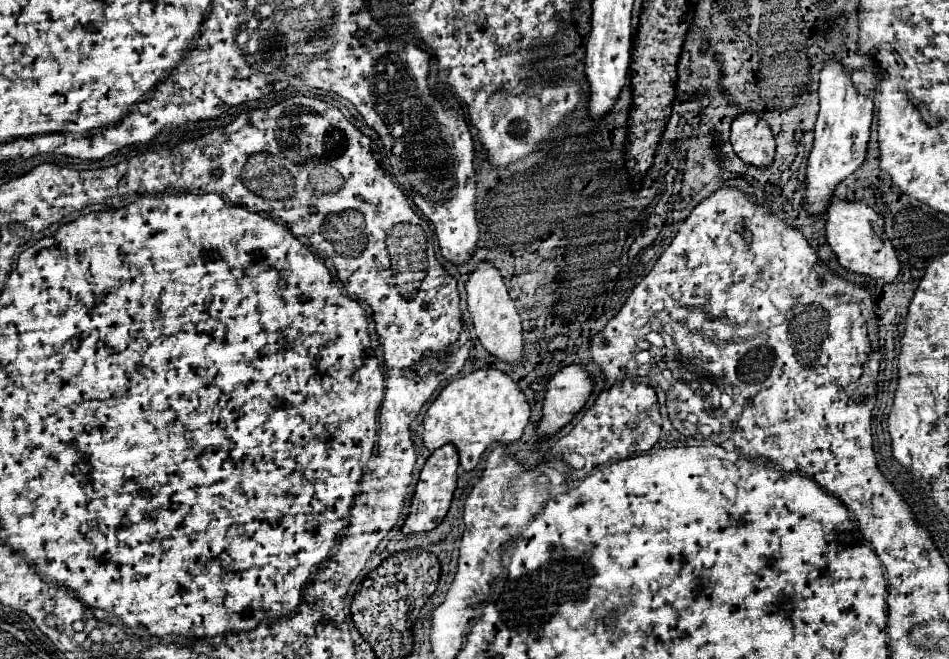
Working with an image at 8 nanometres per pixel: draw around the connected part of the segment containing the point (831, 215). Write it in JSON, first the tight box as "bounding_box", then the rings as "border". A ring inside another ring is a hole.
{"bounding_box":[826,200,900,284],"border":[[[832,200],[826,212],[826,238],[840,266],[854,274],[862,274],[872,280],[882,280],[884,284],[894,282],[900,274],[900,262],[890,240],[884,234],[882,218],[862,202]]]}

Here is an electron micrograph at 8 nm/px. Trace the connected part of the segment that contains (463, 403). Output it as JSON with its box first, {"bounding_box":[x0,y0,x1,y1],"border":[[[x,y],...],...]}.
{"bounding_box":[422,368,530,472],"border":[[[496,368],[476,370],[464,378],[448,382],[440,396],[430,404],[422,420],[422,442],[428,450],[442,448],[444,444],[454,444],[460,452],[460,466],[468,472],[476,468],[490,444],[500,442],[508,446],[518,442],[524,434],[528,418],[530,406],[510,376]]]}

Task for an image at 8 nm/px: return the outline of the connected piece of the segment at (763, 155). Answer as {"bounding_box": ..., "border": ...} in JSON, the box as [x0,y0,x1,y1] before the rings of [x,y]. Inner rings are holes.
{"bounding_box":[730,112,774,168],"border":[[[744,112],[742,116],[738,116],[732,122],[730,142],[736,156],[750,166],[766,168],[774,160],[774,136],[758,114]]]}

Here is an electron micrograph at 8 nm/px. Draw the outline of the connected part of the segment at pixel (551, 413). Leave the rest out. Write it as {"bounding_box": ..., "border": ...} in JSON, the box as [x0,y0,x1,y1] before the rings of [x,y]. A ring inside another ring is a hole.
{"bounding_box":[538,364,592,438],"border":[[[578,364],[564,366],[548,382],[538,438],[550,438],[562,430],[588,402],[592,394],[592,376]]]}

